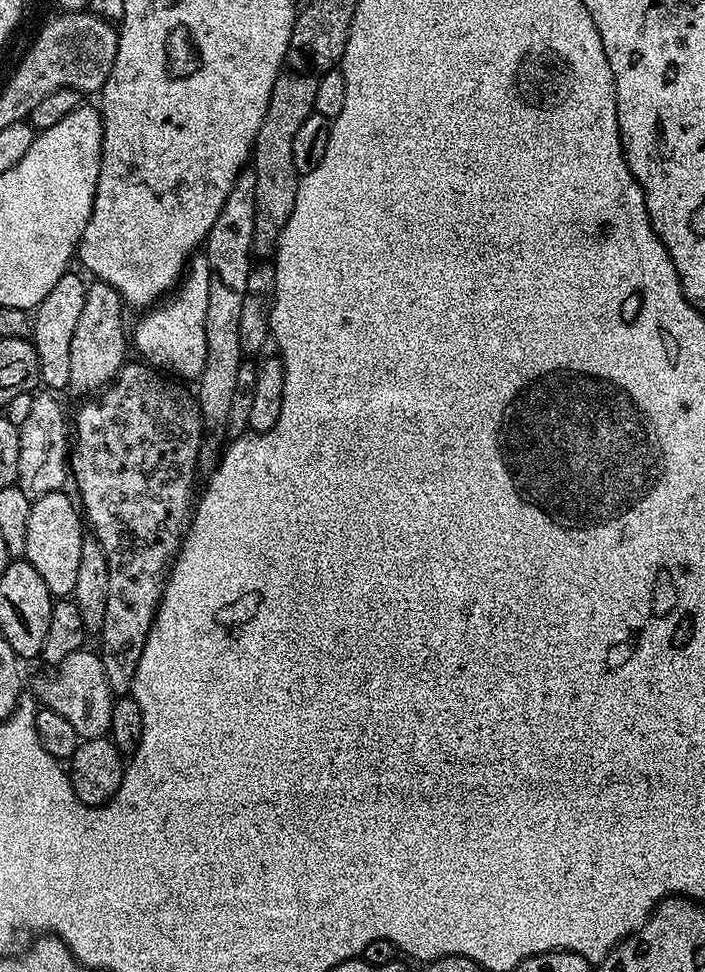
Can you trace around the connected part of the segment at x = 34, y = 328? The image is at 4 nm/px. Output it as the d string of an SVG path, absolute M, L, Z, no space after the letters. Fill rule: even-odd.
M69 270L54 282L54 290L50 290L50 294L36 305L30 320L30 339L38 354L40 384L48 390L67 389L70 382L70 341L74 338L74 326L78 326L78 318L82 315L88 289L86 280L83 280L85 277L75 276L74 272Z

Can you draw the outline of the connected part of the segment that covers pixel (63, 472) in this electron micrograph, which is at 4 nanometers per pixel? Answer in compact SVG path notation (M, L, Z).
M33 395L30 414L20 427L22 451L18 457L16 484L30 501L42 498L42 494L59 492L70 480L70 420L64 417L64 408L55 400L55 395Z

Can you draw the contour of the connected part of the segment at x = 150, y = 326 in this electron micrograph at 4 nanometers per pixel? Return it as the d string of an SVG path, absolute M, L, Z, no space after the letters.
M196 254L191 257L190 263L178 285L178 287L163 302L147 309L144 316L136 324L136 329L131 329L130 340L141 352L143 359L149 365L155 366L159 371L172 378L179 378L181 381L199 381L202 370L206 366L206 301L210 299L210 268L208 259L203 254Z

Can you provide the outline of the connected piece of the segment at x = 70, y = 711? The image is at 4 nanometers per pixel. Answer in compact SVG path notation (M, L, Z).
M81 650L70 654L61 664L55 665L53 676L48 676L40 684L43 707L62 714L74 730L78 730L81 740L98 740L108 736L110 710L114 693L102 670L102 662L95 651Z

